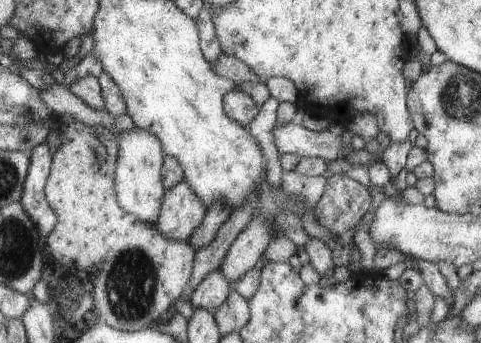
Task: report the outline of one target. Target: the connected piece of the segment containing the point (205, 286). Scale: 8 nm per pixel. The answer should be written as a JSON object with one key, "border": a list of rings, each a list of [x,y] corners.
{"border":[[[214,269],[204,277],[204,281],[198,283],[194,293],[190,295],[190,303],[194,309],[208,309],[210,313],[215,314],[225,303],[226,297],[232,290],[231,285],[226,281],[225,274],[221,269]]]}

